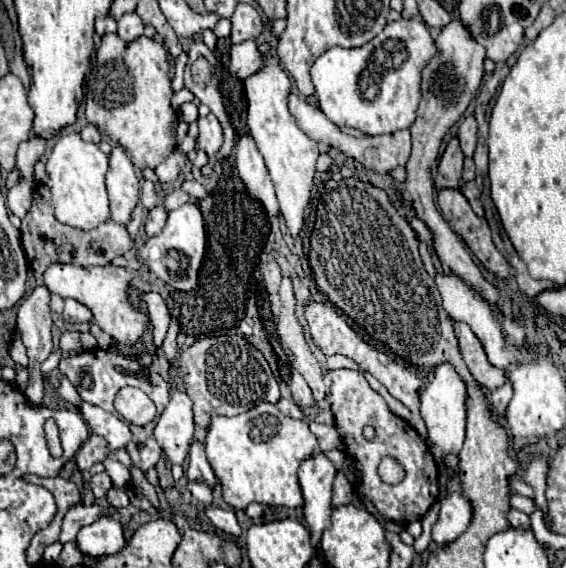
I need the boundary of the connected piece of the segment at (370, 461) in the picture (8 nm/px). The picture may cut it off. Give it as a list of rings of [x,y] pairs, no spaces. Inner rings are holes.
[[[348,369],[326,371],[324,383],[330,387],[330,403],[332,403],[332,413],[336,419],[338,433],[346,443],[348,455],[356,459],[358,469],[362,473],[356,491],[362,493],[366,499],[370,499],[388,521],[398,521],[402,525],[408,525],[416,519],[422,519],[440,495],[438,465],[428,445],[406,421],[402,421],[388,409],[386,401],[376,391],[370,389],[370,385],[366,383],[360,371],[348,371]],[[364,425],[372,425],[376,429],[374,441],[366,441],[362,437]],[[384,455],[396,457],[406,469],[406,477],[398,485],[386,485],[378,477],[378,463]]]

